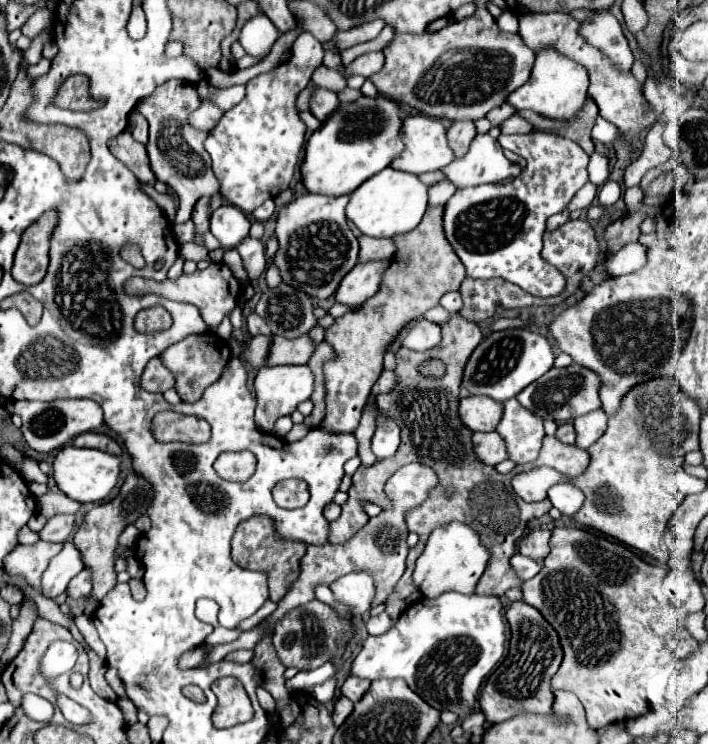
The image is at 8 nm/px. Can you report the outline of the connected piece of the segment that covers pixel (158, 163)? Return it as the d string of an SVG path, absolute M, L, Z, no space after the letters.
M168 80L158 86L138 104L142 116L146 116L150 124L150 140L148 140L148 158L154 176L168 184L178 196L178 210L174 224L182 224L190 220L196 202L202 196L214 196L220 190L220 182L212 172L212 160L204 148L206 132L200 132L188 124L188 114L200 106L200 96L190 82Z

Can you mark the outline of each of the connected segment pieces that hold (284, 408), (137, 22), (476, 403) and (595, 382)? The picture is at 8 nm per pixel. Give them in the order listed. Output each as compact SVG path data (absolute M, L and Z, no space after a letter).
M264 366L256 374L254 390L256 390L256 400L258 400L256 426L268 434L280 416L292 414L300 402L312 396L314 374L308 370L308 366Z
M140 4L132 6L132 14L126 24L126 30L128 30L130 38L134 40L140 40L146 34L146 20L144 20L144 12L142 12Z
M466 396L460 400L460 418L472 432L492 432L502 420L502 404L486 396Z
M570 364L568 368L550 368L534 386L528 386L522 390L522 394L516 396L516 400L526 406L532 414L538 414L542 420L554 420L556 424L574 422L574 418L594 412L602 408L600 402L600 378L590 368L582 368L576 364Z

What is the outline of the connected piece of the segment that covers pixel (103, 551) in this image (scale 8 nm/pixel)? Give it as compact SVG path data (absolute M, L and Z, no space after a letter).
M134 472L134 474L130 474L126 478L124 486L120 488L120 494L114 500L110 500L106 504L100 504L100 506L92 508L86 514L80 530L74 534L74 544L82 552L86 568L94 570L94 576L92 576L92 596L96 600L102 600L116 586L114 554L116 554L116 548L118 548L118 538L120 538L122 530L128 524L134 524L140 516L144 516L148 512L152 496L154 496L154 488L150 484L146 484L146 478L142 478L140 474Z

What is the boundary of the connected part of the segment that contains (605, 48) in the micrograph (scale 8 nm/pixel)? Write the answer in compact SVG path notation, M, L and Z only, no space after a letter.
M598 12L592 22L582 24L582 36L592 46L598 46L616 64L618 70L626 72L632 68L632 50L626 42L622 26L610 12Z

